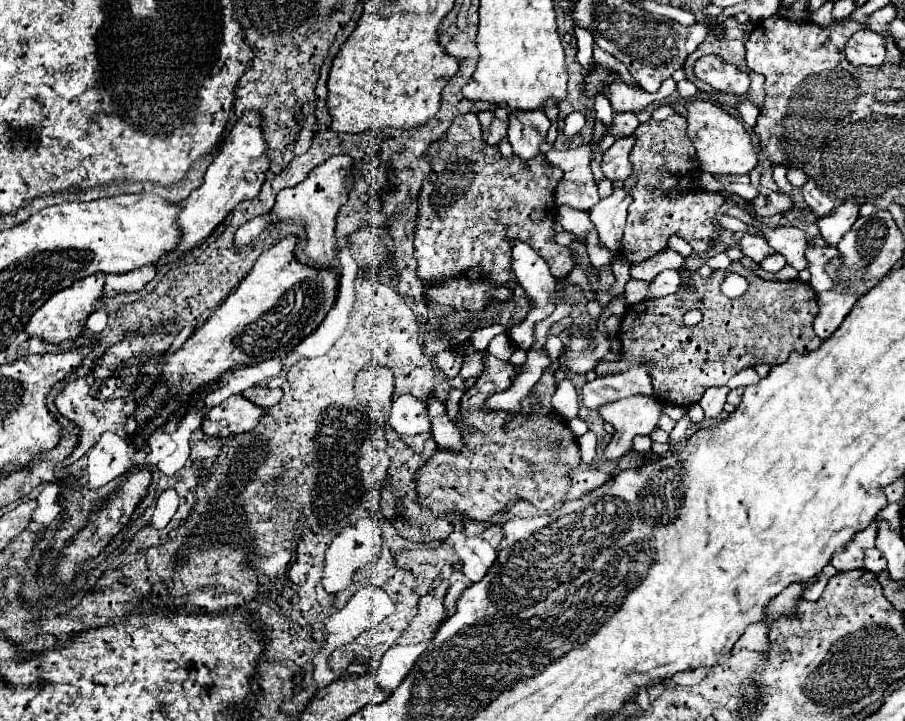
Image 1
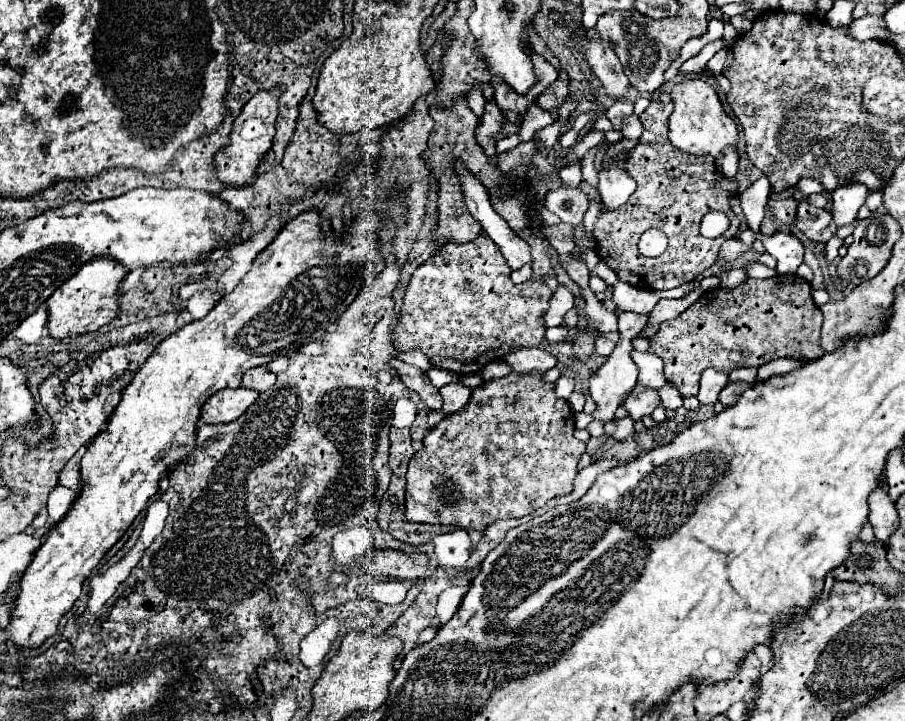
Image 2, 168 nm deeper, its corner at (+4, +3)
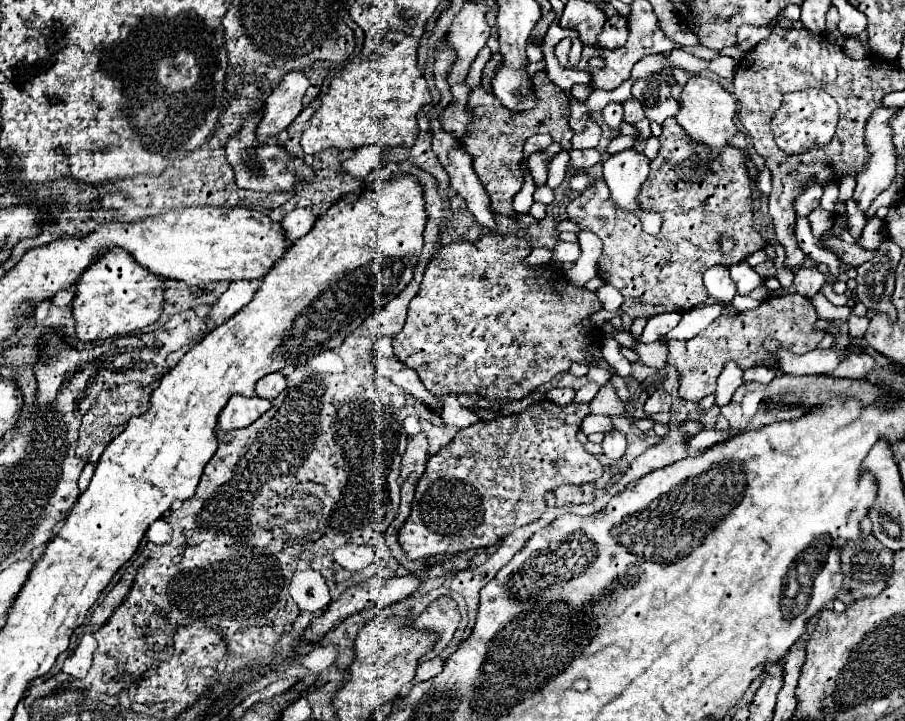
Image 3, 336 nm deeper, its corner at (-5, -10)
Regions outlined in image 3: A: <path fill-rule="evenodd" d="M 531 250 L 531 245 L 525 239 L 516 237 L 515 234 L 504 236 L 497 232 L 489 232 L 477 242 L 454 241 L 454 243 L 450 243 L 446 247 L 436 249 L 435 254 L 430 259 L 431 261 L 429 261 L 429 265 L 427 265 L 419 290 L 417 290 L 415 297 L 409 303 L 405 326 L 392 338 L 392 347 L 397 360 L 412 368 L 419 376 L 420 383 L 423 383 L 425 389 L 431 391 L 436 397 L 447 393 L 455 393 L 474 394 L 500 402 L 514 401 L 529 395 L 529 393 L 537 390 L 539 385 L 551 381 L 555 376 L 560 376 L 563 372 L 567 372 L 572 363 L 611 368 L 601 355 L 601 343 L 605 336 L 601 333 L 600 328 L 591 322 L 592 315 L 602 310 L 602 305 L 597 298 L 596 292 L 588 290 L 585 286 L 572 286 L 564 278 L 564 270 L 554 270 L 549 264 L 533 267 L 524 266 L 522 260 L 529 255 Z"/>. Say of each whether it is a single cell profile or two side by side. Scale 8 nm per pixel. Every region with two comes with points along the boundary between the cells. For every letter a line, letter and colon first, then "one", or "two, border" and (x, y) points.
A: one

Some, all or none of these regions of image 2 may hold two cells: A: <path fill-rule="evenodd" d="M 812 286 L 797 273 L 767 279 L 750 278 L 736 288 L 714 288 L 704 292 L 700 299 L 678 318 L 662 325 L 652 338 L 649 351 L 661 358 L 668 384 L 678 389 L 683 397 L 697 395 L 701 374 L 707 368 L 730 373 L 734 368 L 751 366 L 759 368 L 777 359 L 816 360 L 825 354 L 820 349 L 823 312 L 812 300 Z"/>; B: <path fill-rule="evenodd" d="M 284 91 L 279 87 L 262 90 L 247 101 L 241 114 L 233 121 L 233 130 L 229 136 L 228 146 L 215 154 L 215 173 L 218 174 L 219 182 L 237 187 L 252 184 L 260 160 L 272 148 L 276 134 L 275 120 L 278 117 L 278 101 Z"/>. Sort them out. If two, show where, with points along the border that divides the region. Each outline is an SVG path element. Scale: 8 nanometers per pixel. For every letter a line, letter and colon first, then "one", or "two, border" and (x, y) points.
A: one
B: one

